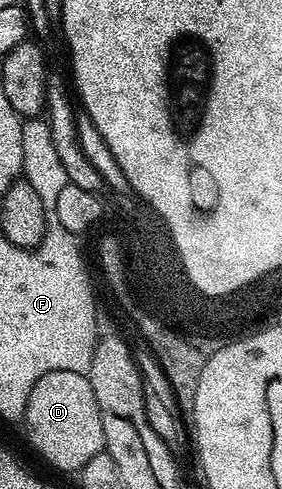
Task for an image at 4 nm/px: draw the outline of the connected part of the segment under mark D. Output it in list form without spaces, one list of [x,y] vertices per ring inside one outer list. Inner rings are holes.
[[[48,372],[48,376],[40,376],[28,396],[24,427],[30,437],[30,446],[50,466],[58,470],[74,470],[81,472],[92,460],[92,456],[103,453],[106,449],[104,440],[104,424],[100,424],[100,408],[96,404],[96,396],[92,392],[89,377],[76,372]]]

